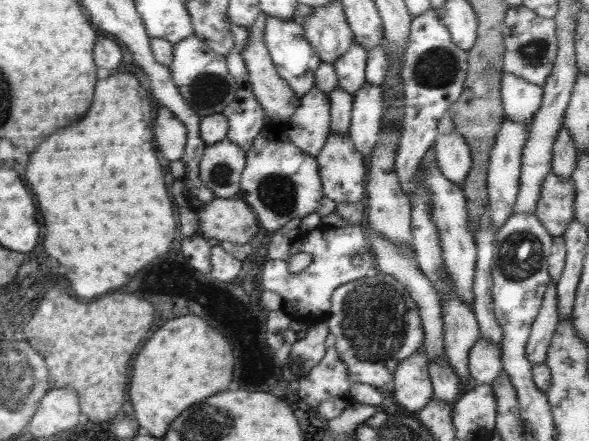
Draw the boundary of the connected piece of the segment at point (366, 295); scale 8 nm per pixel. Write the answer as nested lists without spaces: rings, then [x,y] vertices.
[[[380,271],[376,276],[362,277],[337,287],[331,298],[326,321],[329,332],[334,335],[334,347],[346,362],[351,381],[377,387],[388,396],[395,391],[393,373],[396,367],[403,359],[408,359],[421,349],[425,336],[416,302],[410,298],[403,284]]]

